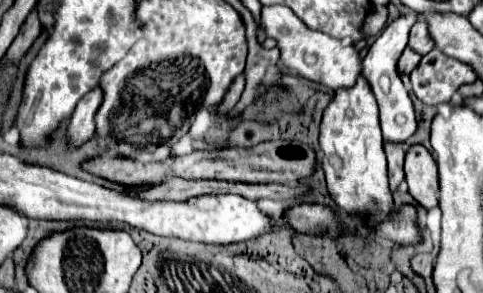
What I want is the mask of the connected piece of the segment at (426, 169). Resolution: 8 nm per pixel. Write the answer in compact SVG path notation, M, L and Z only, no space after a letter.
M416 143L406 151L404 173L406 173L410 195L426 209L436 207L438 205L438 165L432 153L424 145Z

